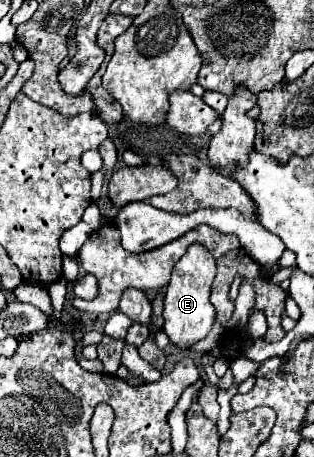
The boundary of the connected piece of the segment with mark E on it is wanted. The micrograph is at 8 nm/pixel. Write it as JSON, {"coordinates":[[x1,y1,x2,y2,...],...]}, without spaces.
{"coordinates":[[191,244,173,268,173,274,165,292,163,318,165,318,165,334,175,346,183,350,203,340,211,332,211,326,215,322,215,308,209,302,209,294,211,294,211,284,215,274,217,274,215,258,209,252,205,252,205,248,199,244]]}

